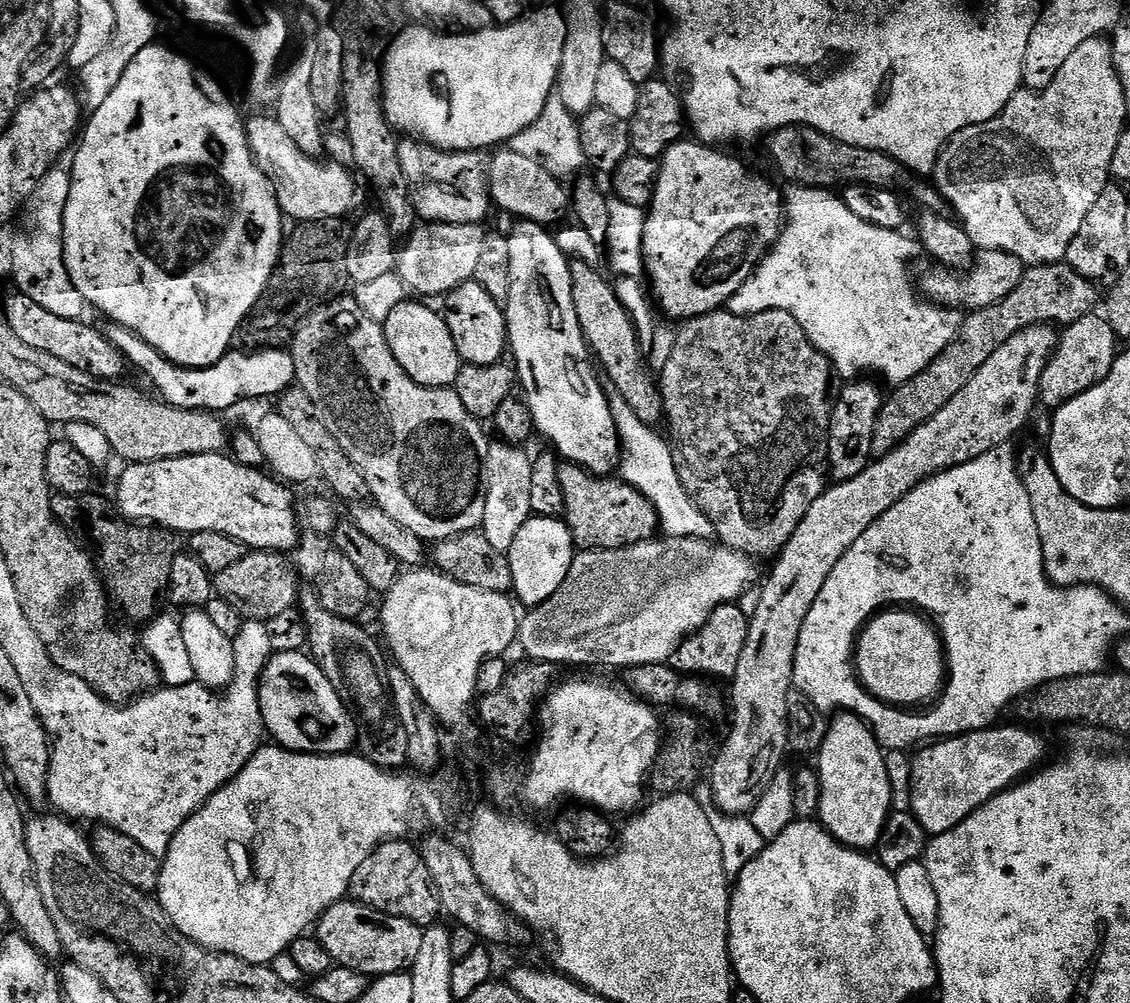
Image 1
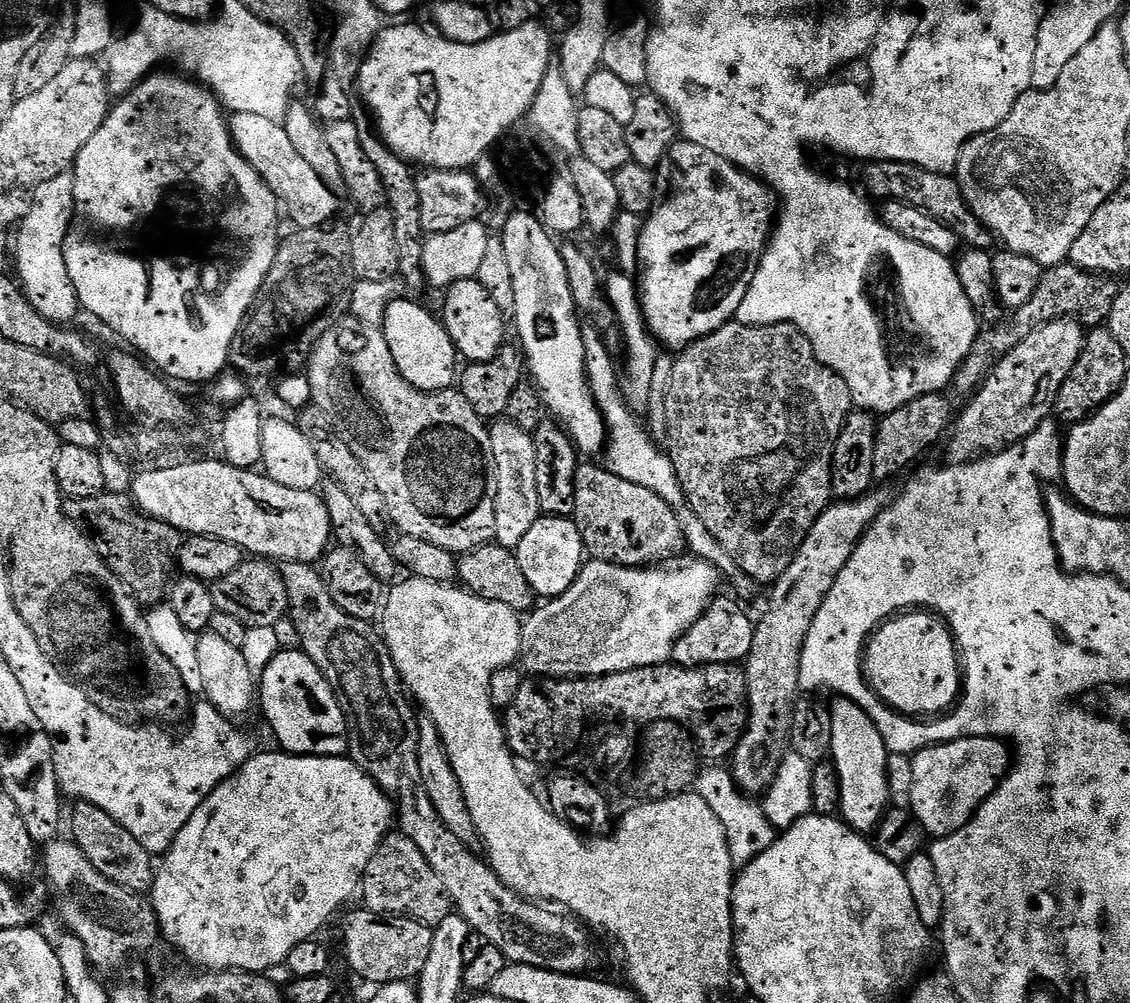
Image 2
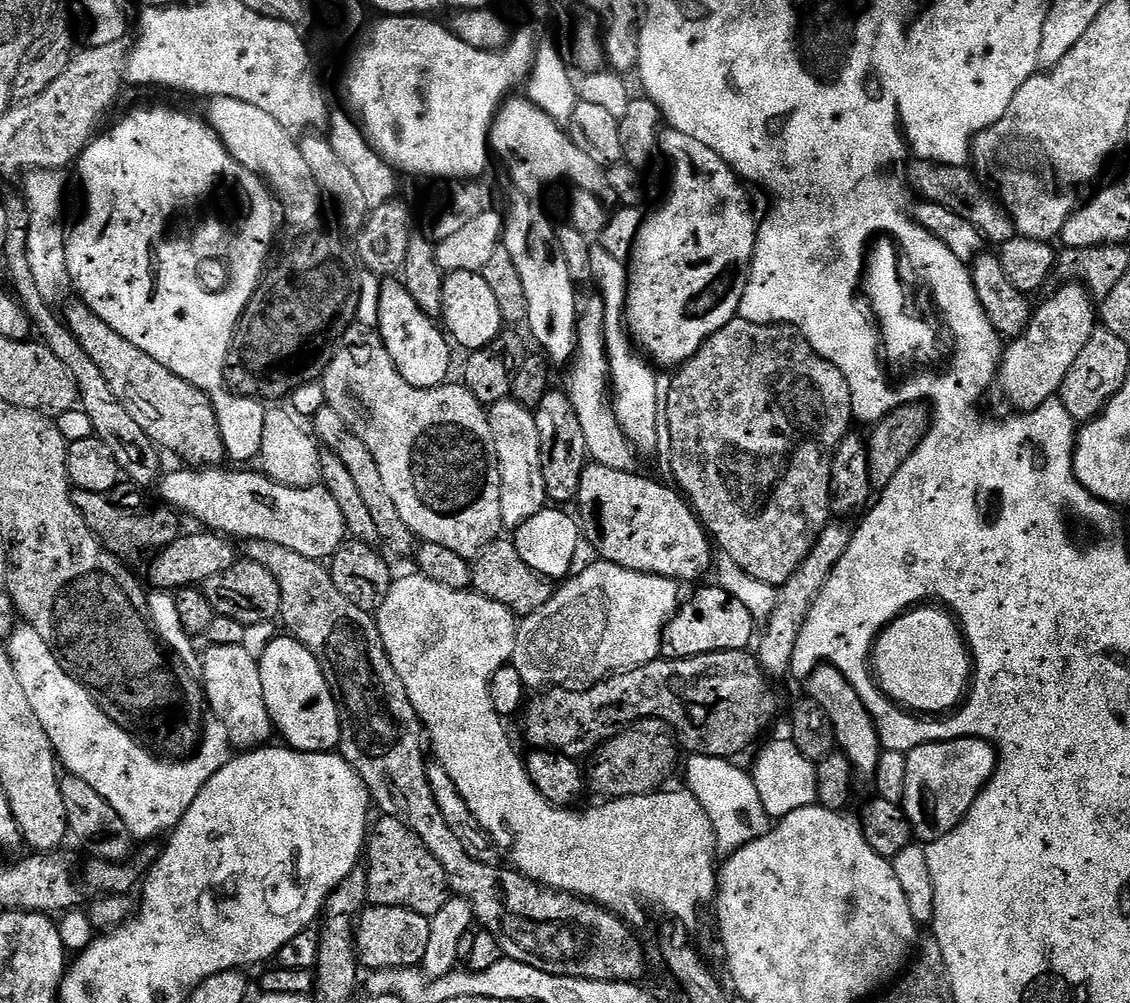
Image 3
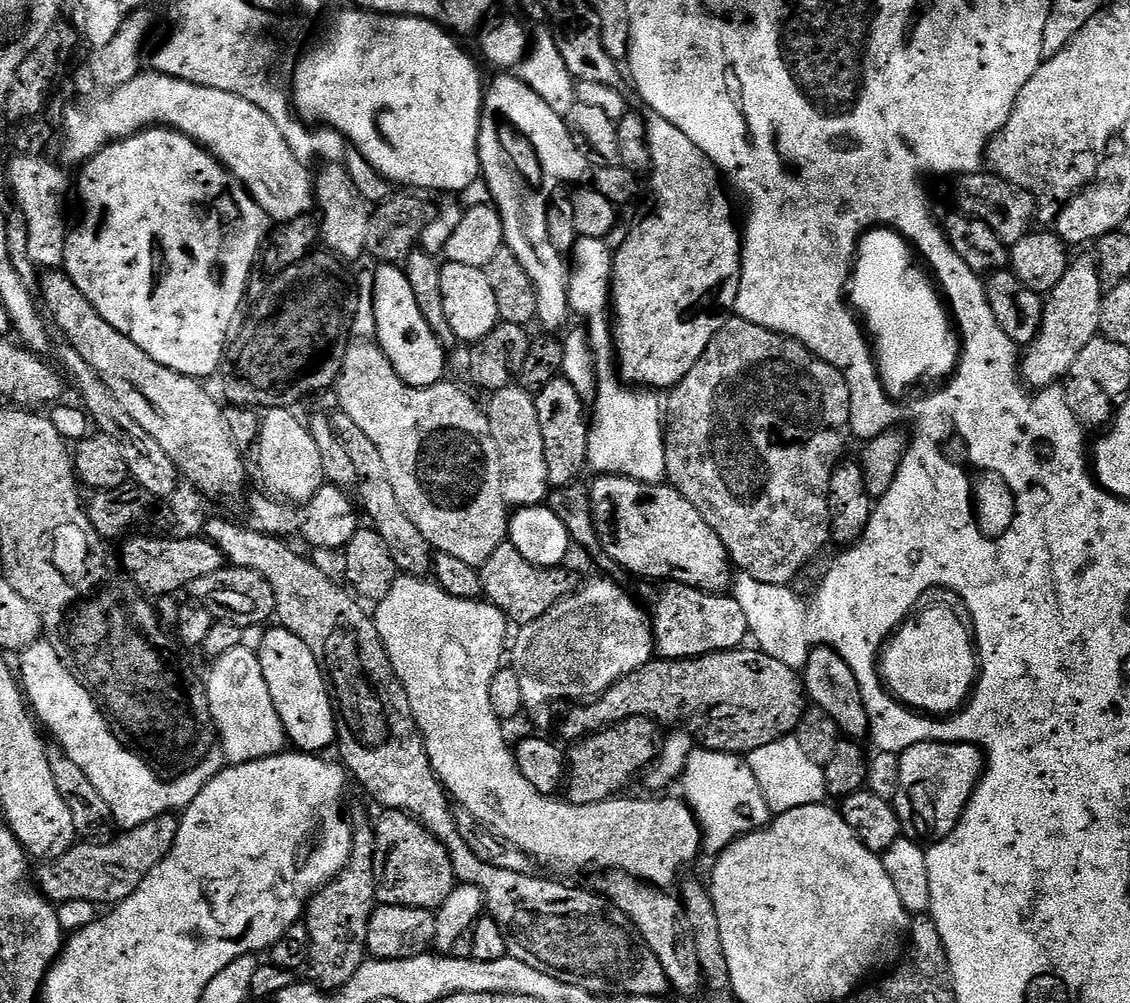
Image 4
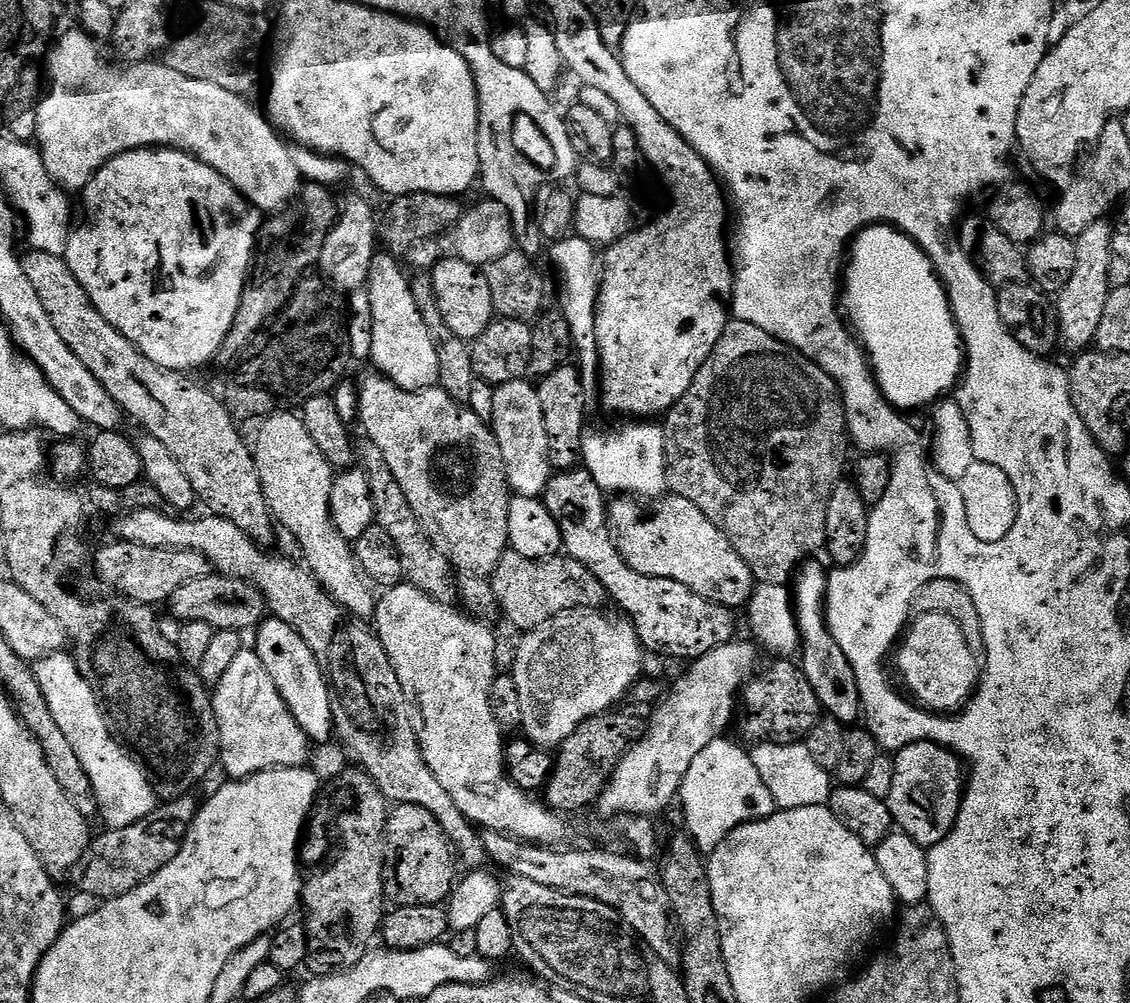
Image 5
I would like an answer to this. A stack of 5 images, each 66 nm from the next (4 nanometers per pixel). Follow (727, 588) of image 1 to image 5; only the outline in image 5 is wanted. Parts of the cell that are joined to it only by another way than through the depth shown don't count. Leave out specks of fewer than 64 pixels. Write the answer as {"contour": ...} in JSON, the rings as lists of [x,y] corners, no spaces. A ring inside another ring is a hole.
{"contour":[[[571,608],[562,614],[558,614],[554,618],[550,618],[546,622],[542,622],[542,626],[527,629],[523,633],[524,636],[520,640],[520,645],[516,648],[516,657],[512,660],[512,668],[510,675],[514,678],[514,682],[518,682],[518,699],[522,701],[522,722],[520,728],[523,735],[527,739],[533,740],[538,746],[549,750],[559,749],[561,744],[566,742],[566,738],[570,738],[570,734],[574,734],[574,730],[578,730],[578,726],[582,726],[582,722],[586,722],[592,716],[597,716],[603,712],[613,711],[617,707],[616,704],[623,696],[627,697],[631,693],[632,688],[637,680],[641,679],[644,668],[644,656],[646,657],[646,649],[640,642],[640,635],[636,633],[636,627],[632,625],[632,621],[623,614],[615,614],[604,612],[600,608]]]}

